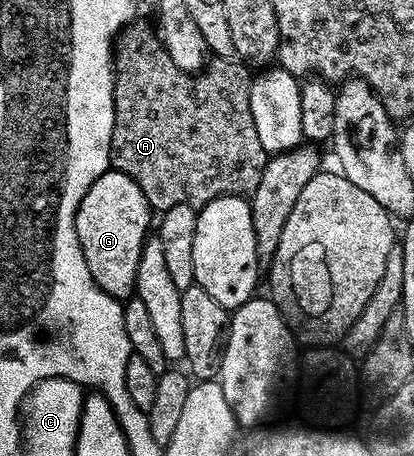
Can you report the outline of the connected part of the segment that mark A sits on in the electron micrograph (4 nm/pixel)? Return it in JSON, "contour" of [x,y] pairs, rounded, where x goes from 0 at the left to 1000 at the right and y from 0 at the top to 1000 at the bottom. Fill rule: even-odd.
{"contour":[[[343,44],[316,46],[275,92],[275,103],[295,103],[295,112],[290,134],[275,134],[268,364],[324,395],[372,463],[428,450],[486,454],[524,432],[594,432],[614,423],[628,384],[638,384],[647,338],[630,320],[601,232],[606,154],[582,132],[517,125],[471,162],[435,156],[415,138],[415,121],[391,99],[374,57]]]}

